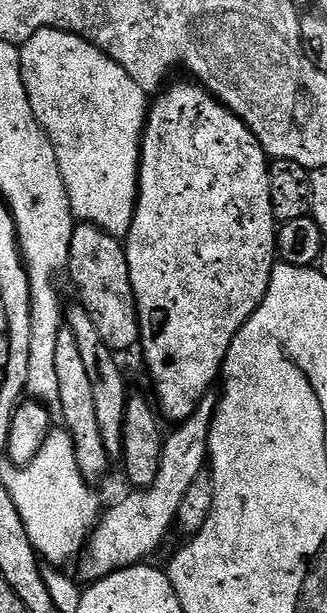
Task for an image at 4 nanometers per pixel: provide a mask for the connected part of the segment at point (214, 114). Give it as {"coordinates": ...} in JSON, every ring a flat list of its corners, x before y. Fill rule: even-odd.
{"coordinates":[[188,81,182,82,181,85,169,84,159,94,161,97,151,102,148,119,144,122,144,135,140,142,140,179,136,194,136,210,124,245,124,254,130,267,130,283,134,287,134,299,140,320,138,349,139,352,144,352,144,365,152,376,152,389,156,392,154,401,158,406,159,416,165,422,172,421,171,423,190,419,190,415,194,415,194,411,200,406,201,399,213,388,212,384,215,381,217,384,224,368,224,360,230,351,230,343,234,343,246,319,250,319,250,315,254,315,254,311,262,303,270,287,272,267,278,261,276,255,278,222,270,203,270,175,268,174,270,158,250,131,250,127,246,127,246,123,242,123,238,115,231,113,203,85]]}

